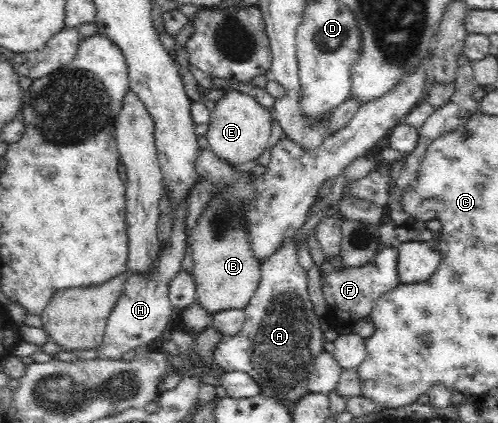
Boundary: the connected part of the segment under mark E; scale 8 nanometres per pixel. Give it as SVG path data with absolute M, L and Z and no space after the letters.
M238 89L225 90L223 96L215 102L209 114L209 147L222 160L236 166L249 167L268 149L268 138L273 123L277 121L273 108L265 107L254 97Z

